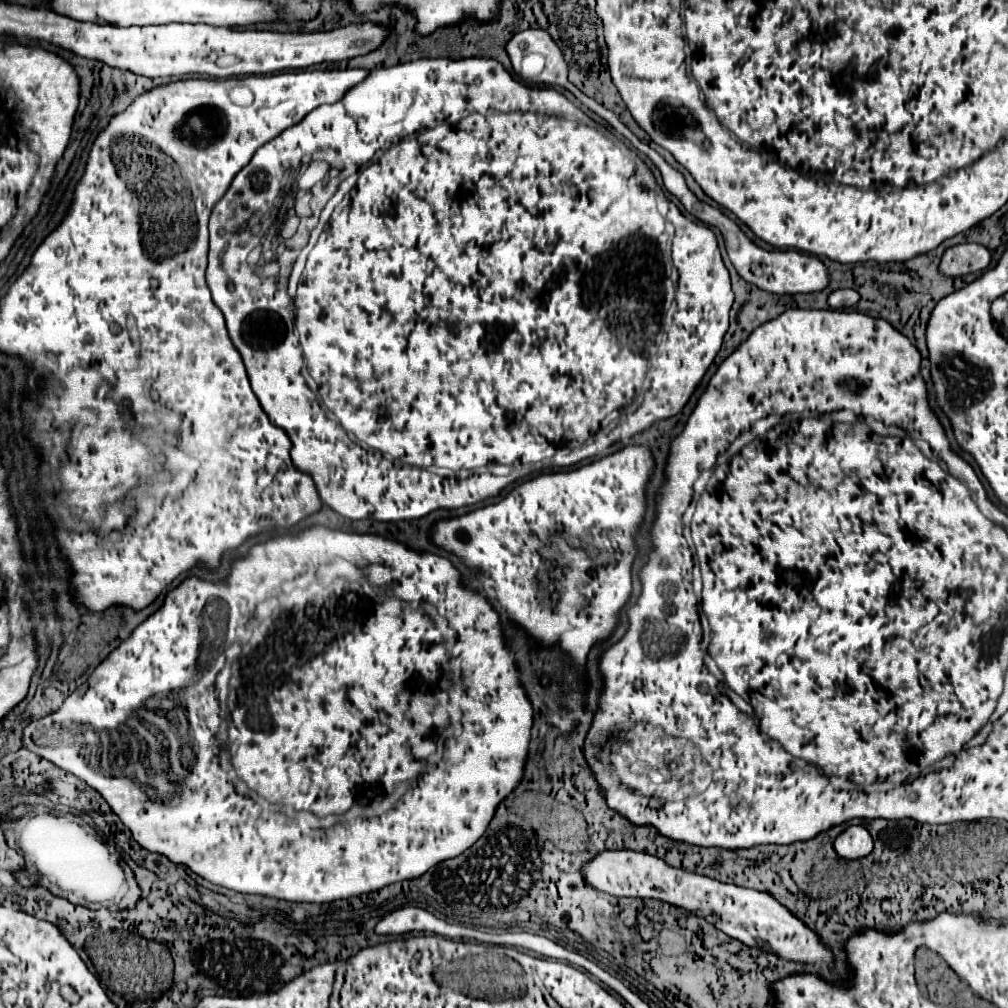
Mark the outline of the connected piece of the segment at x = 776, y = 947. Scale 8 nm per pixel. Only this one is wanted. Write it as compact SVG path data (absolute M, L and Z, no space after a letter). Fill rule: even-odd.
M631 850L601 852L589 864L583 866L583 874L587 884L601 892L609 892L613 896L655 898L655 900L663 900L667 904L685 908L689 912L695 912L697 916L705 918L709 924L713 924L721 932L729 934L731 938L747 946L769 950L795 962L813 964L815 970L831 962L831 954L821 944L819 936L807 926L803 926L799 918L795 918L785 906L781 906L767 892L739 888L735 884L723 884L707 876L673 868L665 864L661 858L647 856L643 852L631 852Z

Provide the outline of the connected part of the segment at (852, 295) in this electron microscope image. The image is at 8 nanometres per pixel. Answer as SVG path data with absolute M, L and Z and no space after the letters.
M845 288L845 290L835 290L831 296L829 296L829 306L831 308L837 308L837 310L841 310L841 308L851 308L853 304L857 304L859 302L859 292L855 292L855 290L851 290L851 288Z

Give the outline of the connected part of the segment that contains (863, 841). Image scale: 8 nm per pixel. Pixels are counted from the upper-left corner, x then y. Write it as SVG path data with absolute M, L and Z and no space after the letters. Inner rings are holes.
M849 826L835 840L835 852L845 860L859 860L873 850L871 834L863 826Z

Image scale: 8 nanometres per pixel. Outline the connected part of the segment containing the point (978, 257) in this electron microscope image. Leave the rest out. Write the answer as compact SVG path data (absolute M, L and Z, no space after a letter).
M959 244L943 254L939 268L945 276L965 276L985 270L991 264L991 258L991 250L981 244Z

